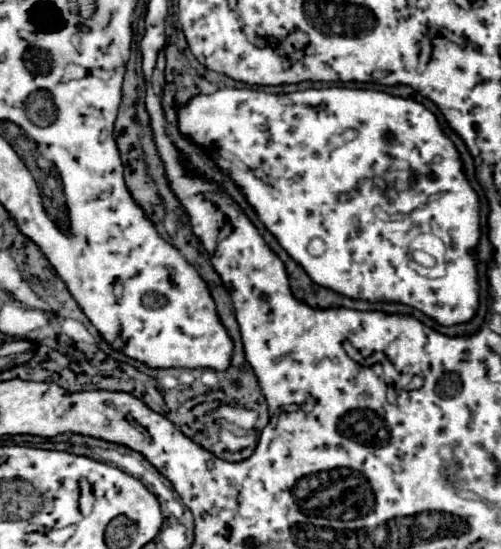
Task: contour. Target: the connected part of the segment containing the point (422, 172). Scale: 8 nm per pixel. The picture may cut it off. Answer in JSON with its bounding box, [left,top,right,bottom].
[177,86,481,326]

